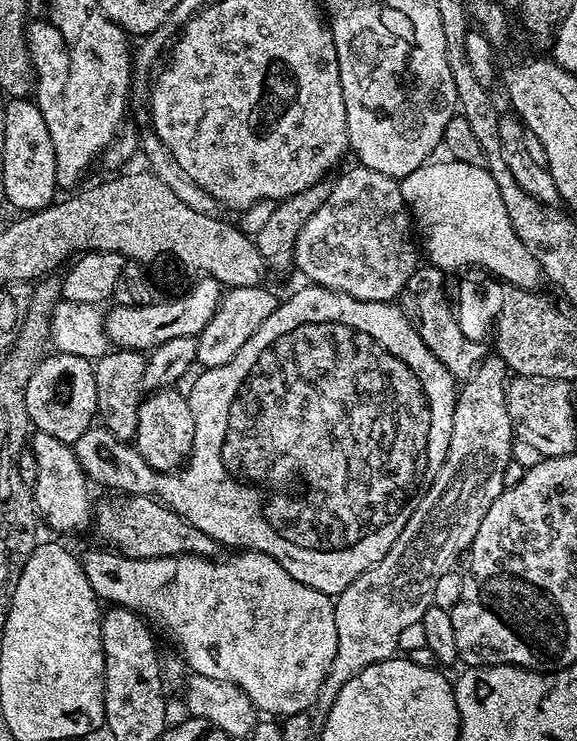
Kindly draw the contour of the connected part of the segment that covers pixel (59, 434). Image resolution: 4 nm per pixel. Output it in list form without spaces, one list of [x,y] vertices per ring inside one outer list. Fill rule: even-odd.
[[[65,352],[45,356],[38,370],[30,374],[30,382],[26,382],[26,410],[31,427],[37,432],[54,434],[54,438],[75,445],[76,440],[93,427],[98,416],[95,373],[93,361],[81,356]]]

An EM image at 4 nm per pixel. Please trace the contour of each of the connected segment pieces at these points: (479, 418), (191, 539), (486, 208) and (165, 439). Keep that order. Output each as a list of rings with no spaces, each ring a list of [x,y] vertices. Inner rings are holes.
[[[492,358],[485,359],[483,363],[463,381],[462,387],[459,389],[456,397],[456,409],[452,415],[452,441],[448,443],[446,458],[442,462],[442,466],[438,470],[434,482],[418,502],[414,514],[410,514],[410,522],[406,522],[402,534],[398,534],[394,546],[390,546],[386,558],[382,558],[370,570],[363,572],[354,583],[350,586],[346,586],[344,592],[341,592],[339,596],[335,597],[334,603],[336,609],[334,610],[334,626],[338,629],[338,650],[334,654],[334,662],[330,666],[330,670],[322,682],[320,693],[314,705],[314,716],[317,721],[323,722],[324,719],[328,717],[330,706],[334,706],[334,698],[338,698],[338,690],[342,690],[342,686],[346,686],[346,682],[350,682],[350,678],[354,678],[354,674],[366,670],[366,666],[374,666],[378,662],[393,659],[393,657],[397,655],[398,634],[402,634],[402,630],[406,630],[406,626],[414,626],[423,621],[426,610],[433,607],[432,595],[434,594],[434,586],[437,585],[438,578],[441,578],[442,574],[446,574],[448,571],[457,567],[456,559],[458,559],[459,556],[461,559],[461,557],[467,553],[468,549],[471,548],[474,538],[478,534],[478,526],[482,526],[482,518],[486,518],[486,510],[490,510],[494,498],[498,498],[504,493],[506,487],[504,475],[508,472],[508,464],[511,465],[513,463],[512,445],[514,443],[514,429],[512,427],[512,419],[508,413],[508,406],[504,402],[504,393],[506,391],[506,375],[504,376],[504,372],[506,373],[506,365],[503,359],[495,359],[496,360],[492,360]]]
[[[125,495],[124,500],[108,500],[94,512],[94,532],[101,536],[109,549],[115,550],[131,560],[150,558],[170,558],[171,556],[207,556],[216,558],[221,555],[222,546],[210,534],[202,534],[198,526],[190,526],[173,508],[167,508],[151,496]]]
[[[453,158],[445,159],[433,159],[399,181],[405,205],[414,213],[415,227],[416,224],[420,227],[420,236],[424,239],[422,252],[428,255],[427,263],[441,270],[464,268],[467,264],[485,264],[493,277],[518,288],[531,289],[532,276],[541,275],[540,264],[520,241],[518,234],[514,234],[510,214],[506,214],[506,206],[502,206],[502,198],[498,194],[498,182],[494,182],[486,167],[467,165]]]
[[[175,387],[161,388],[141,399],[134,447],[141,458],[156,471],[175,473],[192,455],[195,437],[195,411],[189,397],[183,396]]]

